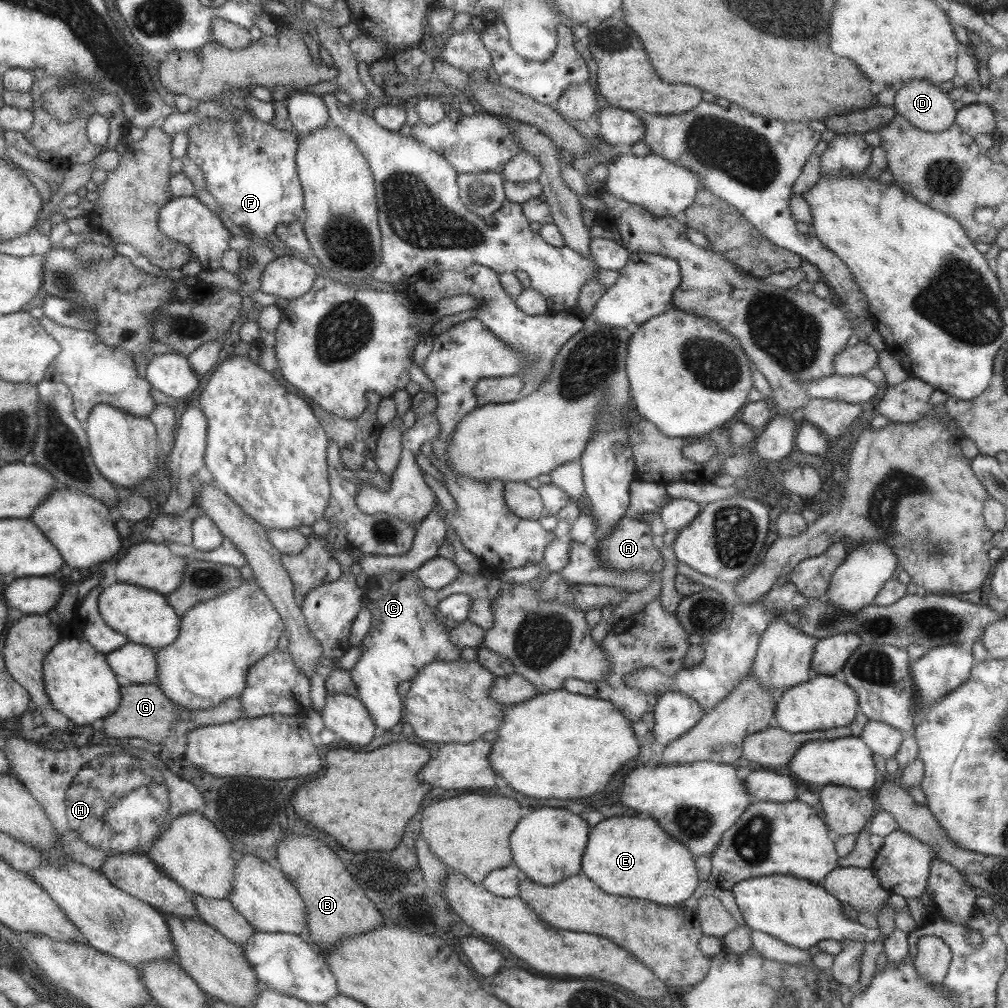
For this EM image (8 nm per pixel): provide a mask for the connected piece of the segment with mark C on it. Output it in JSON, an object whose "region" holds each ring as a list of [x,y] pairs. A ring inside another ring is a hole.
{"region":[[[391,570],[383,576],[369,578],[364,586],[362,606],[371,613],[371,623],[359,645],[361,657],[348,671],[355,683],[357,698],[377,728],[389,730],[403,721],[403,704],[396,691],[398,682],[410,681],[421,667],[433,661],[460,659],[461,649],[449,640],[450,628],[433,617],[431,609],[417,593],[417,585],[415,572]]]}

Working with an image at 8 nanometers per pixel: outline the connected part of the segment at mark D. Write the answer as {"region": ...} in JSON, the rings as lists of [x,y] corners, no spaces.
{"region":[[[913,79],[896,87],[894,110],[924,132],[944,132],[954,124],[952,101],[935,83]]]}

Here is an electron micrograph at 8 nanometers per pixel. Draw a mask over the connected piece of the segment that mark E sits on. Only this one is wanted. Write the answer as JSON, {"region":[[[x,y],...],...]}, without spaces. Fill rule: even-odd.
{"region":[[[617,816],[601,820],[597,828],[593,826],[589,832],[587,848],[580,866],[580,872],[607,894],[643,899],[661,906],[682,905],[697,888],[699,882],[694,856],[689,854],[689,850],[683,844],[673,842],[671,836],[667,836],[661,828],[657,828],[657,822],[651,816],[648,818]]]}

